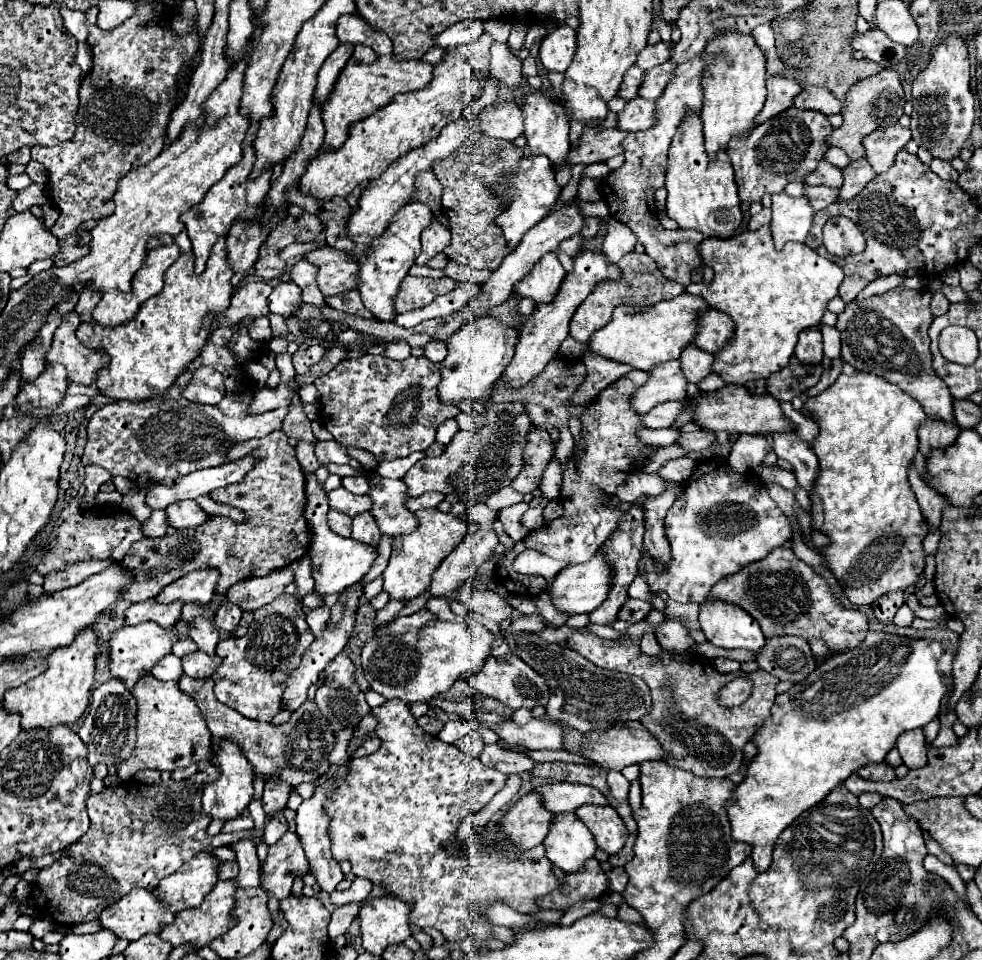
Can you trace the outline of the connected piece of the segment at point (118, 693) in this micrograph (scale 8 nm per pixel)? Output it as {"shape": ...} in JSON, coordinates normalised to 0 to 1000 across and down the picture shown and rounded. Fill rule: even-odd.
{"shape":[[[112,706],[94,721],[94,731],[86,746],[79,767],[90,777],[90,792],[94,798],[108,796],[110,800],[126,794],[138,779],[138,727],[128,717],[124,706]]]}

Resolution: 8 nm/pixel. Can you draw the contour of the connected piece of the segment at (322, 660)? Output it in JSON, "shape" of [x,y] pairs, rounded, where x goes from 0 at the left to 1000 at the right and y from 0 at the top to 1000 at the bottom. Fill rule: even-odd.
{"shape":[[[363,613],[360,617],[354,617],[354,615],[352,615],[352,617],[346,619],[346,623],[354,623],[350,644],[346,646],[346,650],[342,650],[340,656],[332,654],[332,656],[330,656],[330,663],[324,665],[324,667],[320,667],[318,673],[310,679],[308,692],[303,694],[303,698],[297,700],[297,706],[293,706],[293,717],[289,719],[289,735],[287,735],[287,738],[291,738],[291,740],[301,740],[305,733],[310,733],[310,731],[312,731],[312,721],[314,721],[314,717],[316,717],[318,713],[324,713],[326,702],[330,700],[330,696],[332,696],[332,694],[338,690],[338,685],[340,685],[340,683],[352,673],[352,669],[356,667],[358,652],[360,652],[360,635],[363,635],[363,631],[365,631],[365,623],[367,623],[367,619],[369,619],[367,613]]]}

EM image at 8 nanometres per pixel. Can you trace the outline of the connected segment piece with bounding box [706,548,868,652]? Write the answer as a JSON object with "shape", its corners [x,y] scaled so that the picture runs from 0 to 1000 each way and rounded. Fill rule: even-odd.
{"shape":[[[790,571],[782,581],[766,585],[745,602],[731,606],[719,625],[737,625],[756,631],[776,654],[780,665],[813,663],[821,669],[833,665],[839,667],[845,679],[859,679],[872,675],[882,658],[884,644],[876,633],[859,631],[849,619],[843,606],[829,596],[823,588],[813,583],[807,573]]]}

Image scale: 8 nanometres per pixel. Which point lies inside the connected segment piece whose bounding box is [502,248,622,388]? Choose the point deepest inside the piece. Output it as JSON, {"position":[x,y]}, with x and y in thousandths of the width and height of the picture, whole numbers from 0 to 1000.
{"position":[549,355]}

